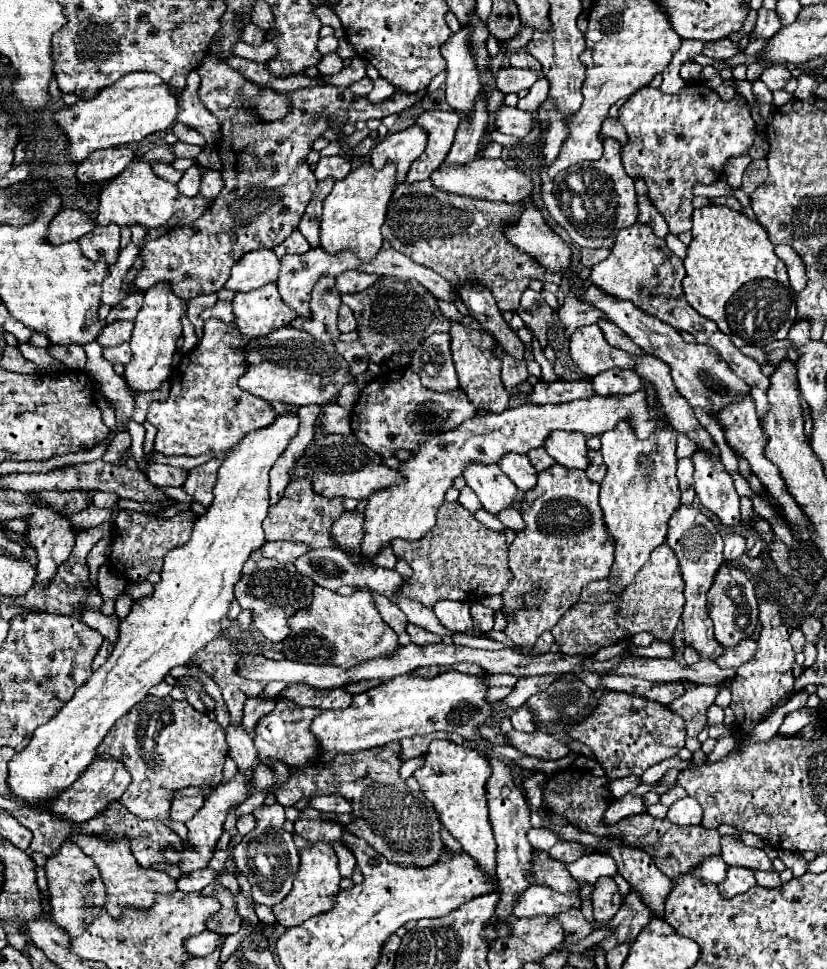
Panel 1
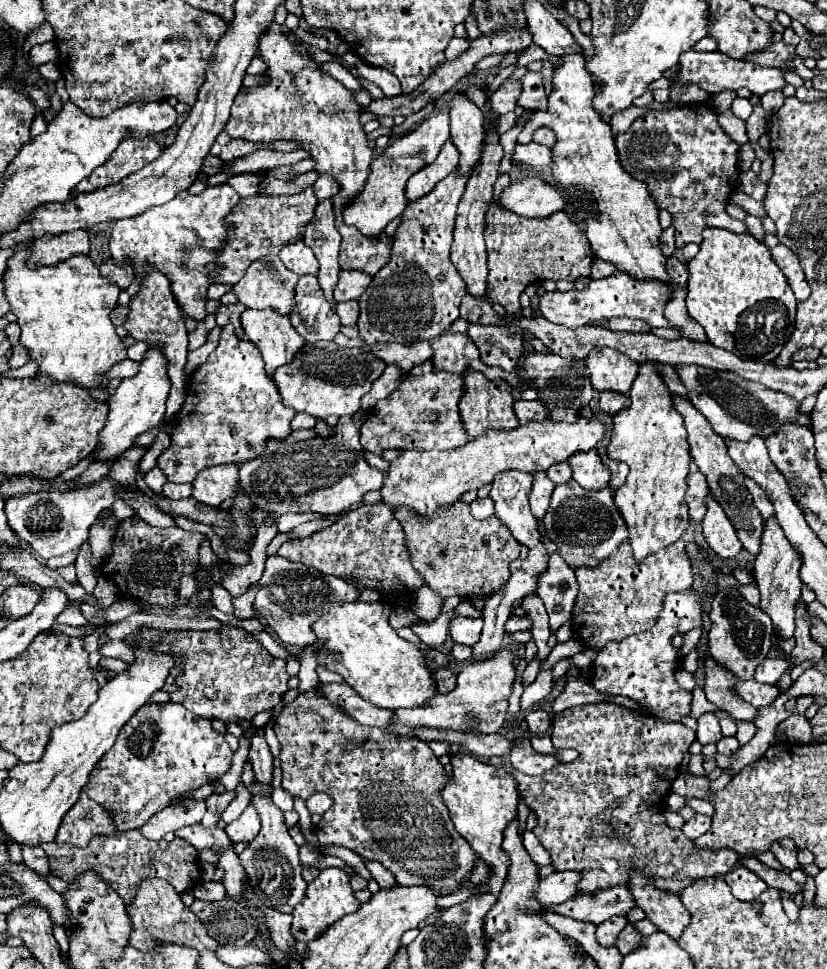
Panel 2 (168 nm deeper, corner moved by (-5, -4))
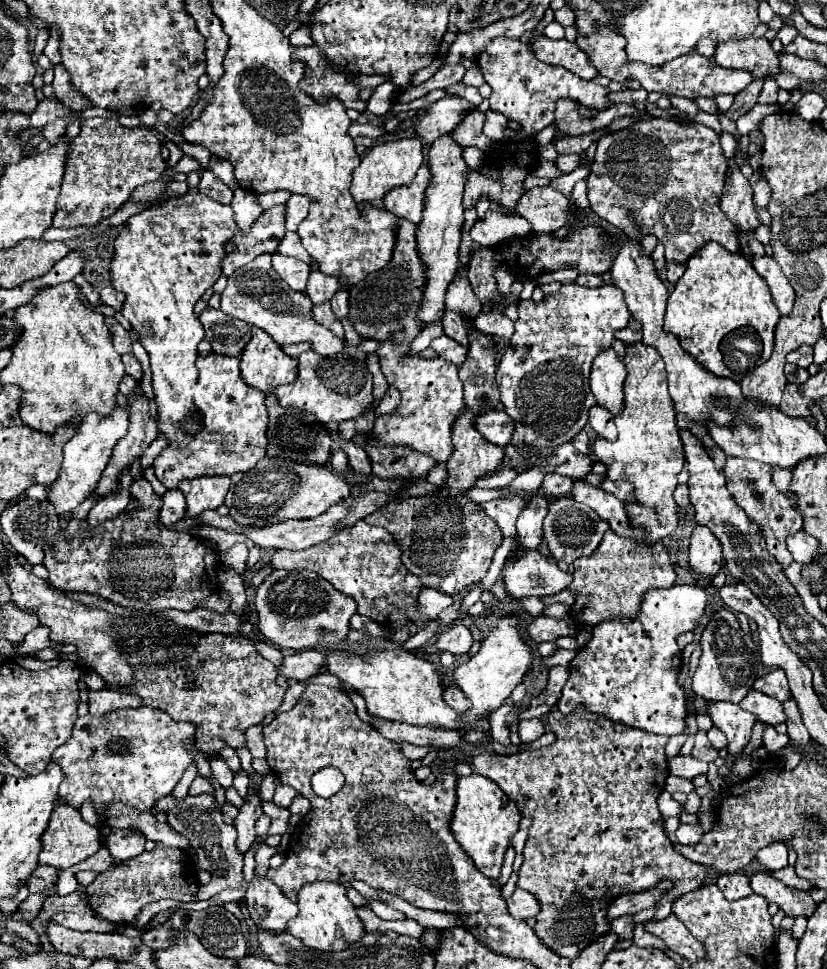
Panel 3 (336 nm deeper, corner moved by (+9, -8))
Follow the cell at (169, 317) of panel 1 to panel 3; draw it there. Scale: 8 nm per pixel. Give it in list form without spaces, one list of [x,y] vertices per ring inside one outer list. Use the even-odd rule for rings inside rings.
[[[136,390],[132,394],[126,396],[126,406],[116,406],[116,410],[112,410],[112,416],[92,416],[92,412],[84,418],[78,434],[64,446],[64,462],[62,462],[62,470],[56,478],[56,482],[52,486],[48,486],[48,500],[52,500],[56,512],[62,514],[70,514],[80,502],[84,502],[92,490],[96,488],[110,456],[112,450],[116,446],[116,442],[126,436],[128,432],[128,408],[132,408],[130,400],[136,398]]]

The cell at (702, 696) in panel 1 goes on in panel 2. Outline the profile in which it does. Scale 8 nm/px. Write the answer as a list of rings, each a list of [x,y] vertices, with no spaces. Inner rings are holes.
[[[710,712],[710,714],[700,716],[698,718],[698,742],[706,746],[706,744],[716,744],[720,738],[722,738],[722,732],[720,732],[716,714]]]

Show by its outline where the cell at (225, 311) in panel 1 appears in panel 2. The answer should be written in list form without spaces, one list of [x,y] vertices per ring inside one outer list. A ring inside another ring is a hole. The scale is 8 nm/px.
[[[232,304],[232,306],[220,306],[216,310],[216,322],[218,326],[226,326],[226,324],[234,324],[236,328],[236,334],[238,338],[244,338],[244,330],[242,330],[242,324],[240,324],[240,314],[244,312],[246,308],[242,304]]]

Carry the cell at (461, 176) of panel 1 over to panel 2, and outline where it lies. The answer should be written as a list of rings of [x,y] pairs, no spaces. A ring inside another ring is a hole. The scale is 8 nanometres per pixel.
[[[528,176],[504,190],[502,204],[520,216],[542,220],[554,212],[562,212],[566,208],[566,196],[558,186]]]

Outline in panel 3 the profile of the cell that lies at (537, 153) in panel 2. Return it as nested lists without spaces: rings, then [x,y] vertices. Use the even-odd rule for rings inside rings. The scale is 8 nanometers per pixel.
[[[570,154],[570,156],[558,156],[558,158],[554,160],[554,164],[556,164],[556,168],[558,168],[560,172],[568,174],[568,172],[572,172],[574,168],[578,168],[578,156],[576,156],[576,154]]]

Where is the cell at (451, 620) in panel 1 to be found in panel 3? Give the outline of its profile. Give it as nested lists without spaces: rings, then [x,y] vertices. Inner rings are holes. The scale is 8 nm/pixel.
[[[452,624],[444,632],[436,636],[436,640],[428,646],[430,652],[450,652],[462,656],[472,646],[472,634],[464,624]]]

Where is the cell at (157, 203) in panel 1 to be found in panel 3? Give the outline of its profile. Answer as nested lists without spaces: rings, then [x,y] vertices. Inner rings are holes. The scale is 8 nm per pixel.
[[[196,192],[170,196],[130,216],[114,240],[110,282],[126,294],[120,312],[140,332],[140,342],[150,354],[158,428],[168,436],[170,446],[184,446],[192,438],[180,420],[196,410],[192,402],[192,388],[198,378],[194,362],[204,328],[194,318],[194,304],[218,280],[224,244],[236,232],[232,208]]]

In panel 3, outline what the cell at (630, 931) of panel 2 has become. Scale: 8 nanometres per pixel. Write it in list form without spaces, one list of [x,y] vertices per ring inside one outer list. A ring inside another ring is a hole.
[[[620,916],[612,922],[612,932],[620,938],[620,940],[630,940],[632,938],[632,930],[634,930],[634,922],[632,916]]]

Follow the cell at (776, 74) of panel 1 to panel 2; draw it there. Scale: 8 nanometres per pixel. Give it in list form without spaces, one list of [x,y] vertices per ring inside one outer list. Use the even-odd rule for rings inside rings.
[[[688,50],[682,52],[680,62],[678,62],[680,70],[674,78],[674,84],[696,84],[702,90],[706,90],[708,94],[718,94],[724,90],[740,90],[740,88],[748,88],[752,94],[756,96],[764,96],[770,90],[780,90],[786,86],[784,82],[784,72],[778,68],[762,68],[758,64],[752,62],[744,62],[744,60],[730,60],[726,54],[722,52],[696,52],[696,50]]]

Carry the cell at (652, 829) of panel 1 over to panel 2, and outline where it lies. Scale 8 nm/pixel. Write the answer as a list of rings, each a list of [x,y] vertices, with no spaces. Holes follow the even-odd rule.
[[[616,704],[574,706],[554,714],[552,722],[554,746],[574,748],[580,756],[572,764],[556,764],[542,776],[526,776],[514,768],[510,768],[510,774],[518,782],[518,790],[526,806],[538,816],[538,824],[532,832],[550,852],[554,870],[574,870],[582,874],[576,892],[592,894],[594,890],[598,892],[612,886],[628,886],[630,870],[638,870],[644,872],[644,876],[650,878],[656,888],[680,894],[696,880],[706,876],[724,876],[736,866],[738,856],[734,856],[730,848],[722,848],[720,852],[702,852],[694,848],[692,840],[682,836],[680,830],[674,830],[666,824],[660,801],[666,800],[672,782],[680,772],[678,766],[690,744],[694,742],[694,732],[690,728],[686,728],[684,724],[664,724],[654,720],[652,716],[634,714],[632,710]],[[602,858],[616,860],[620,874],[602,872]]]

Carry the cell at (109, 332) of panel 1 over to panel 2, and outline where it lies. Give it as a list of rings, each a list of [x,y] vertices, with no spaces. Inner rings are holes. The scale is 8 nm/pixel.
[[[136,342],[128,348],[128,358],[136,360],[136,362],[142,362],[144,356],[146,356],[146,350],[148,350],[148,344],[146,342]]]

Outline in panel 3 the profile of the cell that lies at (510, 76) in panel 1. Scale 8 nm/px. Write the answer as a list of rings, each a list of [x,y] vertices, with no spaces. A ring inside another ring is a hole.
[[[472,110],[464,122],[460,122],[456,126],[456,132],[452,134],[454,140],[460,144],[460,146],[476,146],[480,148],[482,152],[490,152],[494,150],[494,140],[490,140],[484,132],[482,132],[482,126],[486,122],[486,114],[480,112],[480,110]]]

